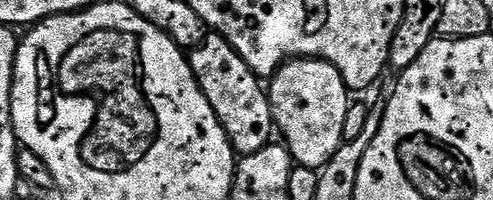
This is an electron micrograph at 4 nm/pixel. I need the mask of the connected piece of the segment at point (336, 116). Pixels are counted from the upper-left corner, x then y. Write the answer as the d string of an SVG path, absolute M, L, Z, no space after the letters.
M293 59L284 64L275 75L271 76L266 87L269 105L272 107L272 122L275 130L284 134L283 146L288 148L293 160L299 166L321 169L344 143L343 125L346 122L347 109L350 104L350 92L342 73L324 59Z

